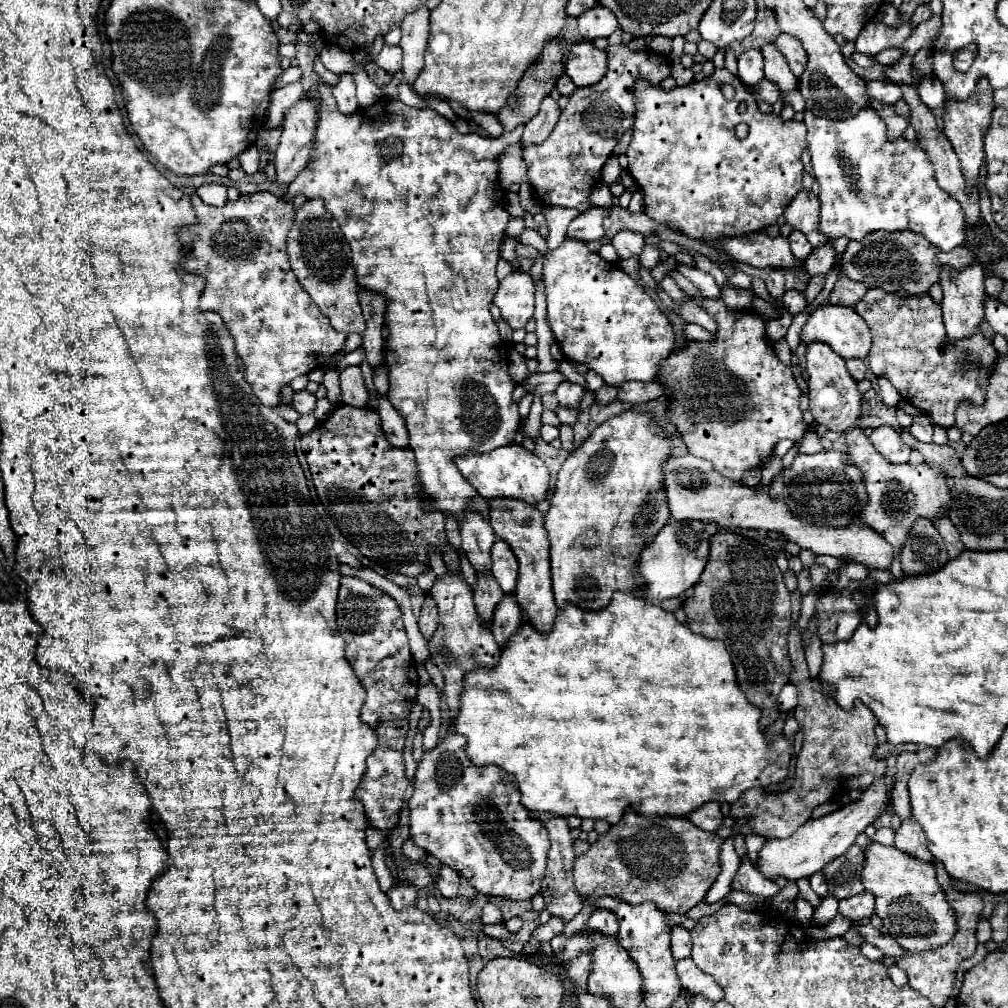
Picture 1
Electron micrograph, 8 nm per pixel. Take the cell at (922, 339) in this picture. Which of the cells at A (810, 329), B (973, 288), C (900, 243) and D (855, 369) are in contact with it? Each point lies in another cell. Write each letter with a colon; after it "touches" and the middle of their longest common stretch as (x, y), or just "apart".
A: touches (869, 330)
B: touches (944, 332)
C: touches (883, 289)
D: touches (867, 366)

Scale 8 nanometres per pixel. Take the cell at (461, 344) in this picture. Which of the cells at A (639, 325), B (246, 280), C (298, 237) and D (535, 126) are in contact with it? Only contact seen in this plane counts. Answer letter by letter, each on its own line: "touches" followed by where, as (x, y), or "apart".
A: apart
B: touches (286, 200)
C: touches (342, 233)
D: touches (521, 135)

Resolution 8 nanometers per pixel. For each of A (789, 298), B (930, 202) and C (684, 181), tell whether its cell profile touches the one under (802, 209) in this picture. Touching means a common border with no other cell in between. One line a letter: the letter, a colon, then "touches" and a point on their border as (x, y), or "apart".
A: apart
B: touches (819, 223)
C: touches (791, 201)

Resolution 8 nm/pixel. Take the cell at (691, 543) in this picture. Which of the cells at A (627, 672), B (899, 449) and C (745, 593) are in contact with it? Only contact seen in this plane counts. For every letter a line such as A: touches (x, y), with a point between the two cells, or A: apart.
A: touches (648, 600)
B: apart
C: touches (707, 562)

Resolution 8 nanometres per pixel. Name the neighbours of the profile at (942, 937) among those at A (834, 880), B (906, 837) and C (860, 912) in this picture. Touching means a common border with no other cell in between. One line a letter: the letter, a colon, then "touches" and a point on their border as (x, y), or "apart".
A: touches (862, 869)
B: touches (911, 855)
C: touches (874, 898)

